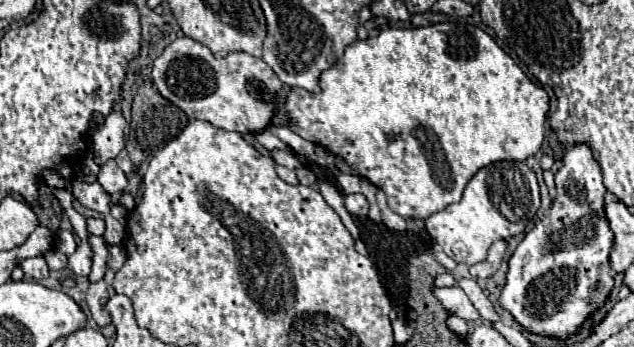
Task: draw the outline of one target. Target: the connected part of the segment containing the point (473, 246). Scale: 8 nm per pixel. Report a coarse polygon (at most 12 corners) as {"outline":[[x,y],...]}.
{"outline":[[525,163],[479,169],[459,203],[425,219],[457,263],[475,265],[541,205]]}

